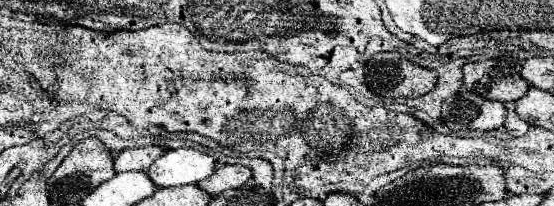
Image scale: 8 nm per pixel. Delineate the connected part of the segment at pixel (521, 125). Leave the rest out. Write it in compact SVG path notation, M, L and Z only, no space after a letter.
M509 110L509 112L507 112L507 120L505 120L503 128L505 128L511 136L523 136L523 134L529 130L527 122L521 120L521 118L515 114L515 110Z

